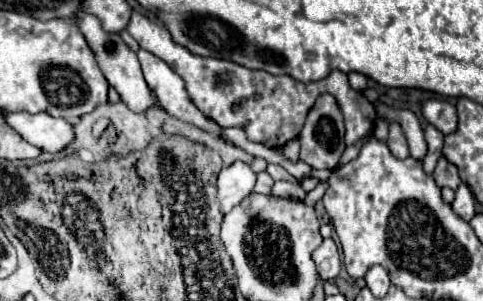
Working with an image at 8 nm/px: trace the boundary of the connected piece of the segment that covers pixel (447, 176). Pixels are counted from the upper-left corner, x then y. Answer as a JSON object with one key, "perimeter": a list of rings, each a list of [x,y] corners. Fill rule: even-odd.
{"perimeter":[[[439,158],[437,162],[437,168],[433,172],[433,178],[437,182],[437,186],[449,186],[453,190],[457,190],[457,186],[461,184],[461,178],[459,178],[459,170],[455,170],[455,166],[451,166],[451,162],[447,162],[447,158]]]}

